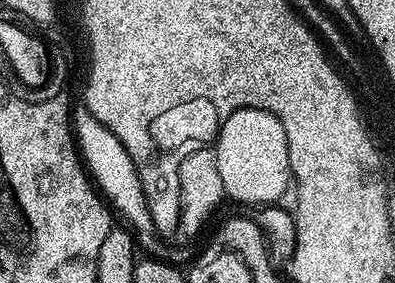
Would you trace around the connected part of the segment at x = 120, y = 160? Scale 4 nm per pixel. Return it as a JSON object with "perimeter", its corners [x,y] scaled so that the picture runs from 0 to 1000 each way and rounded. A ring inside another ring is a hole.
{"perimeter":[[[195,367],[180,389],[180,442],[190,477],[190,512],[210,562],[210,583],[243,668],[261,689],[263,710],[273,717],[289,746],[296,742],[316,767],[314,795],[329,816],[342,820],[344,852],[380,901],[395,905],[410,926],[435,926],[461,933],[458,926],[486,929],[489,898],[478,883],[435,883],[418,869],[420,845],[400,827],[387,806],[382,749],[372,735],[367,682],[357,661],[357,640],[347,618],[342,580],[332,551],[322,551],[322,523],[301,509],[301,481],[291,481],[251,424],[241,424],[235,399],[213,375]],[[296,739],[296,742],[294,742]]]}

